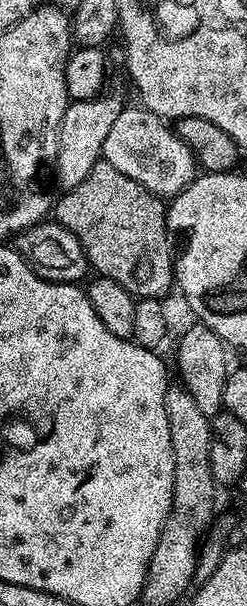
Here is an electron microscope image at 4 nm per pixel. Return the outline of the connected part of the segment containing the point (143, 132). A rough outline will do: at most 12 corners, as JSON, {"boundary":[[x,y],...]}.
{"boundary":[[127,105],[101,157],[173,199],[196,177],[194,153],[163,119]]}

